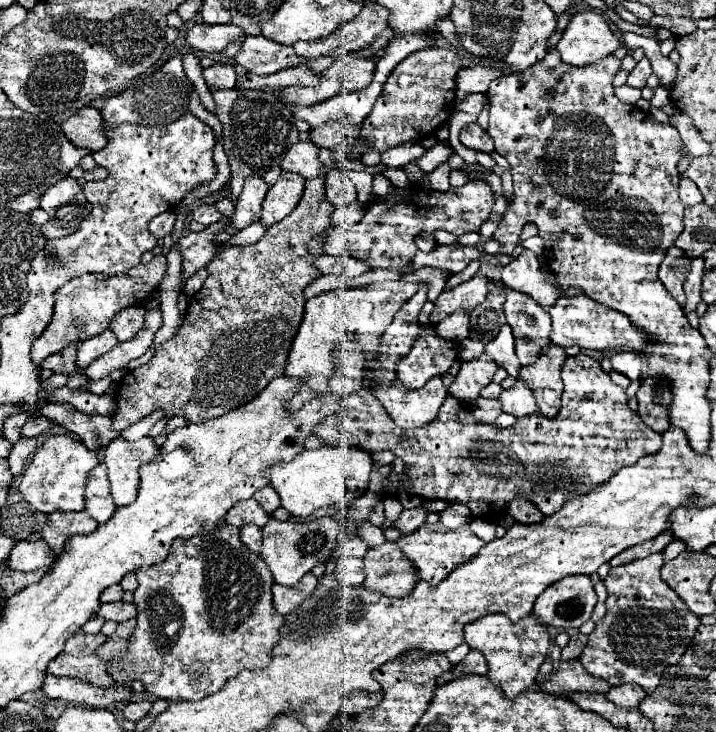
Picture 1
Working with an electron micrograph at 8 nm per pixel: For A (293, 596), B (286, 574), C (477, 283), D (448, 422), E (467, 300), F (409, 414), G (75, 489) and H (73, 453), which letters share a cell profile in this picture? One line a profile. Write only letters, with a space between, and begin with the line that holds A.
A
B
C E
D
F
G H

